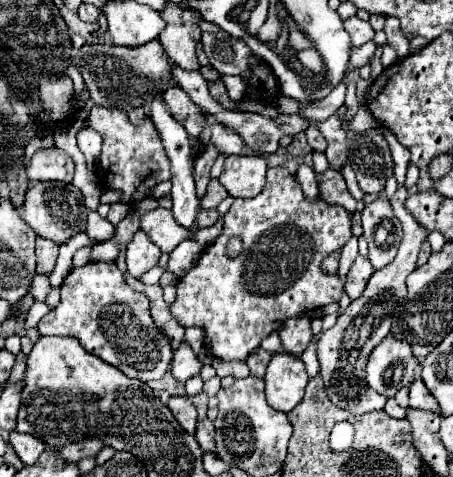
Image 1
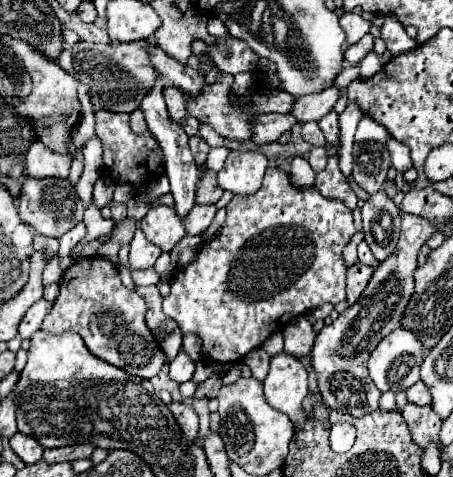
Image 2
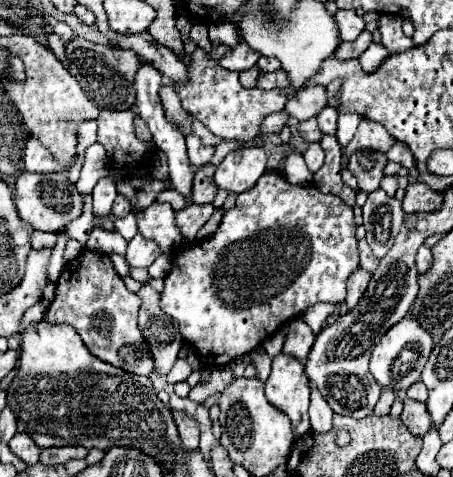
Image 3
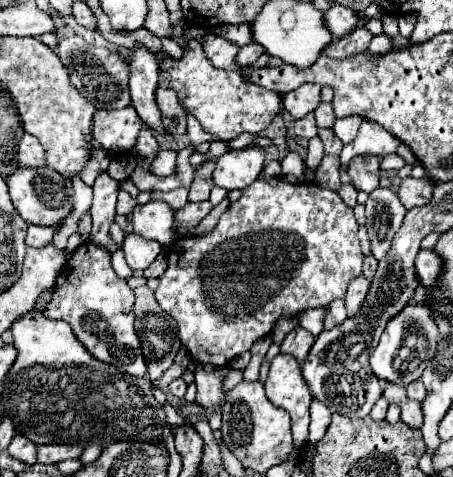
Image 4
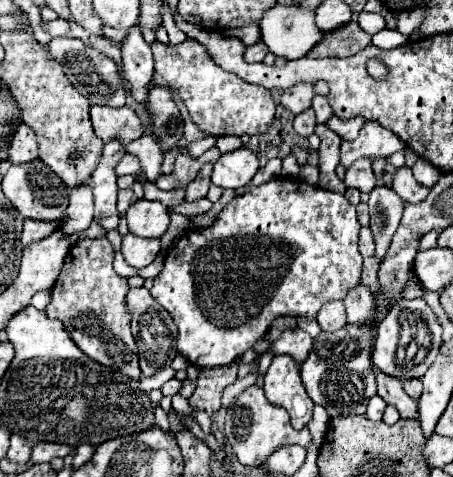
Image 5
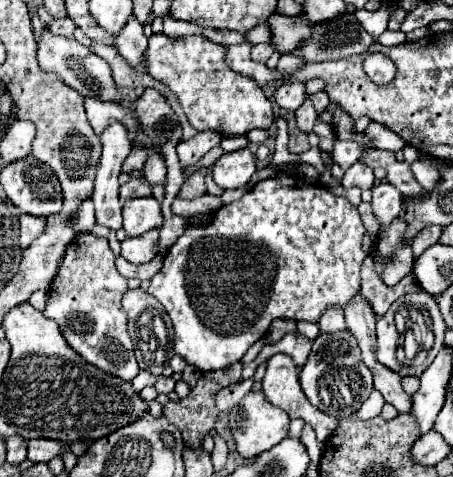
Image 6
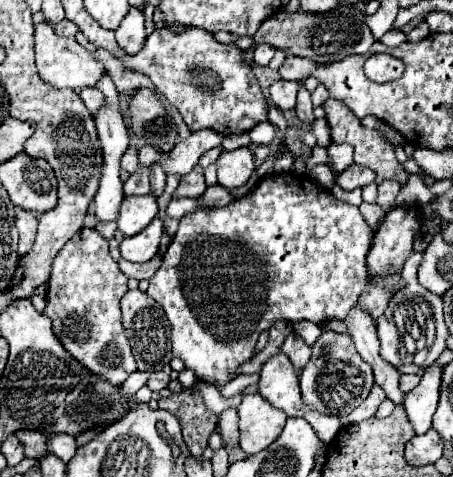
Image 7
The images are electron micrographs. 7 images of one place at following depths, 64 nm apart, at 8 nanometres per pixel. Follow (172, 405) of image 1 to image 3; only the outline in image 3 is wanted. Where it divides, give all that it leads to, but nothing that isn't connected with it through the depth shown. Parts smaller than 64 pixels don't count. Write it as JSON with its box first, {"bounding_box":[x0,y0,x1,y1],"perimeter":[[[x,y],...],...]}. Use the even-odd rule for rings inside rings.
{"bounding_box":[174,412,200,452],"perimeter":[[[174,412],[174,422],[178,426],[178,434],[180,434],[180,440],[182,440],[182,448],[186,452],[198,450],[198,440],[200,440],[198,424],[192,418],[188,418],[184,412]]]}

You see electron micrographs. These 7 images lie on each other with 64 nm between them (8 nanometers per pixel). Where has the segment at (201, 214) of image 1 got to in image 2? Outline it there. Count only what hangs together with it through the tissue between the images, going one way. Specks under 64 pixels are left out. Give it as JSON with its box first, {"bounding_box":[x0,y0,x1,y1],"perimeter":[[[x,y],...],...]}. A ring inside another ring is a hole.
{"bounding_box":[182,206,216,234],"perimeter":[[[194,206],[192,212],[188,212],[188,216],[184,216],[182,224],[186,228],[188,234],[202,234],[210,222],[214,220],[214,214],[216,214],[216,206]]]}

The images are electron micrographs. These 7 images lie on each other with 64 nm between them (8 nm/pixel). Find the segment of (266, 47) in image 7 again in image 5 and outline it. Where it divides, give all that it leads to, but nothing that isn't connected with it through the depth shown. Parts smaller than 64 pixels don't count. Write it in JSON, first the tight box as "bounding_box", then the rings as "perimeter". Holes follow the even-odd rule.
{"bounding_box":[244,42,268,62],"perimeter":[[[260,42],[260,44],[248,46],[244,58],[246,58],[246,62],[262,62],[266,54],[268,54],[268,48],[264,48],[264,42]]]}

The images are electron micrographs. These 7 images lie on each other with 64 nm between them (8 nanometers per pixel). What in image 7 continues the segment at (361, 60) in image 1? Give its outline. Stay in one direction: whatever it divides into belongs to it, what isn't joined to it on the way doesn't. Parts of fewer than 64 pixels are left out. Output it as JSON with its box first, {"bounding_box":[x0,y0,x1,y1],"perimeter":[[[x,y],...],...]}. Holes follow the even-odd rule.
{"bounding_box":[254,4,374,62],"perimeter":[[[340,4],[340,8],[332,8],[332,12],[324,12],[324,16],[312,16],[312,12],[294,12],[294,14],[276,14],[258,28],[254,34],[256,44],[272,44],[288,52],[290,56],[310,58],[314,62],[336,62],[344,60],[352,54],[366,54],[374,44],[374,36],[364,22],[364,12],[356,6]]]}

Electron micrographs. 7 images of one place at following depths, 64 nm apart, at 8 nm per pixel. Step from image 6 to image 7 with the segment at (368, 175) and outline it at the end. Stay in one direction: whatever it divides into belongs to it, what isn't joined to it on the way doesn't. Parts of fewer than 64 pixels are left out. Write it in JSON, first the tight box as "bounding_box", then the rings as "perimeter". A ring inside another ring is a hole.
{"bounding_box":[336,164,374,190],"perimeter":[[[352,164],[350,168],[346,168],[344,172],[338,174],[336,184],[342,186],[344,190],[354,190],[354,188],[364,188],[366,184],[370,184],[374,180],[374,172],[370,168]]]}

